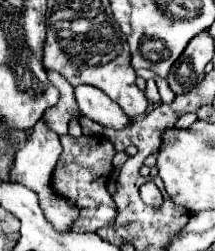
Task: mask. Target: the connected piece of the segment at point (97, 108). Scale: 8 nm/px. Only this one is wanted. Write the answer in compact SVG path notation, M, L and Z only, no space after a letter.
M78 86L78 88L74 88L74 92L76 92L76 100L78 100L84 116L92 118L94 122L102 124L104 128L124 130L126 126L130 126L130 118L126 116L126 112L114 100L110 100L106 94L102 94L98 88Z

